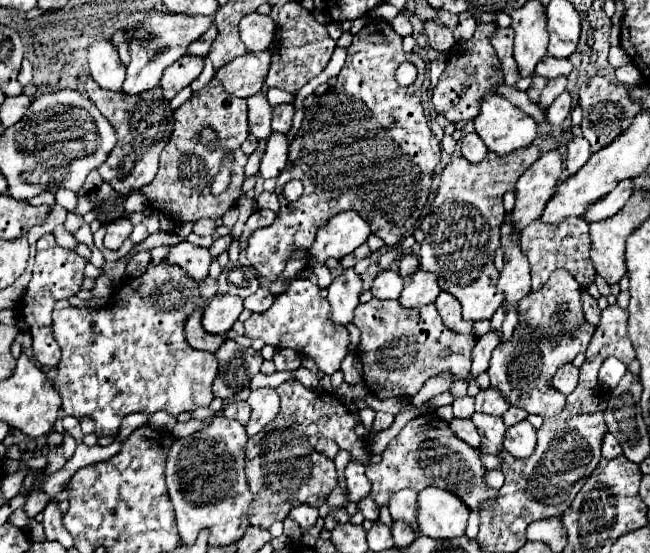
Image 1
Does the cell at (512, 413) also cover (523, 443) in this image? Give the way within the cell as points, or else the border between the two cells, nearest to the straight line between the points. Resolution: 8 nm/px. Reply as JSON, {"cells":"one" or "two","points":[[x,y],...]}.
{"cells":"two","points":[[508,427],[514,426],[515,424],[518,424],[519,422],[522,422],[523,420],[527,419]]}

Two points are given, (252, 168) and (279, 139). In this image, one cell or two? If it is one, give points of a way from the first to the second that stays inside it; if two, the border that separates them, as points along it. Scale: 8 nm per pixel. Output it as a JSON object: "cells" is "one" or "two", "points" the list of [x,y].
{"cells":"two","points":[[258,175],[259,164],[262,155],[264,154],[264,147],[266,147],[266,140]]}

